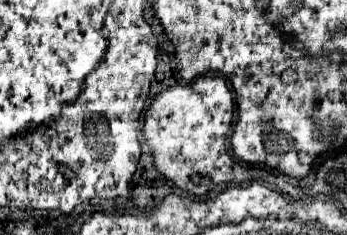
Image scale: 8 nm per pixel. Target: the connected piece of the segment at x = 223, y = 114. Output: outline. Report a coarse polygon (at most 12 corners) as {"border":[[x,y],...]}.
{"border":[[222,76],[154,96],[154,166],[184,192],[252,180],[226,146],[234,100]]}

